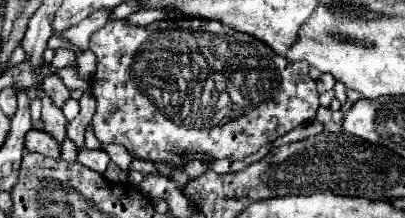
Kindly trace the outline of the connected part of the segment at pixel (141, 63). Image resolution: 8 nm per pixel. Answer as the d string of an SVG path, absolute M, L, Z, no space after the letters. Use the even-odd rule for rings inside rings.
M170 18L138 28L126 20L110 20L102 30L92 34L90 50L98 58L90 90L96 98L92 126L100 148L122 144L138 160L168 162L174 164L172 168L182 168L194 159L206 163L223 158L240 160L292 128L314 120L320 108L316 82L308 76L306 62L290 62L274 54L260 40L216 22ZM204 24L210 24L210 32L204 30Z

